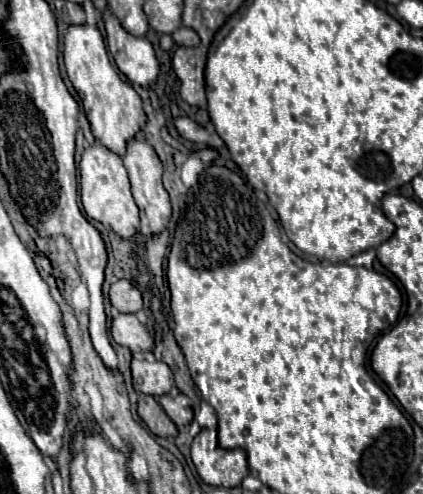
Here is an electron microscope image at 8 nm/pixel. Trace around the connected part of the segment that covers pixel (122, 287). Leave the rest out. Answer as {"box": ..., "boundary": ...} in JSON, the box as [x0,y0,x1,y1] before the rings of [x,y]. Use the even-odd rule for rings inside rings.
{"box":[110,279,142,313],"boundary":[[[120,279],[110,287],[110,303],[120,313],[138,313],[142,309],[142,295],[130,281]]]}

